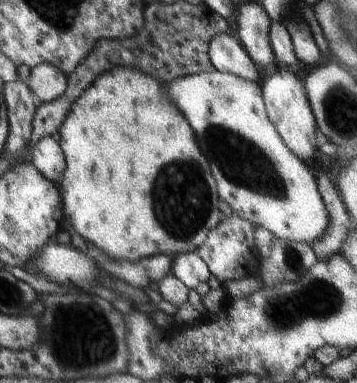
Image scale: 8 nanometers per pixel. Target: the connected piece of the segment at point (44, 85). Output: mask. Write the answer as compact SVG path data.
M44 63L30 69L26 86L43 104L58 100L67 89L68 77L51 64Z

